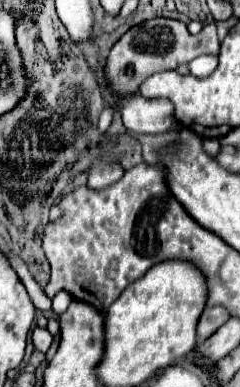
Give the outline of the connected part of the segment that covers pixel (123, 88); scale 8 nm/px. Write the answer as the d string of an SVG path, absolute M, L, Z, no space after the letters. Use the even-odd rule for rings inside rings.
M149 19L141 25L131 27L111 49L105 65L105 79L107 87L113 95L137 95L139 85L153 73L165 71L165 69L177 69L181 63L189 63L191 59L199 55L219 55L221 43L217 37L215 25L205 25L199 35L191 35L187 31L187 25L175 19Z

